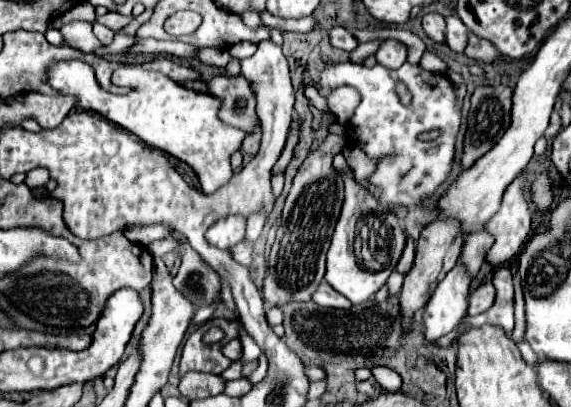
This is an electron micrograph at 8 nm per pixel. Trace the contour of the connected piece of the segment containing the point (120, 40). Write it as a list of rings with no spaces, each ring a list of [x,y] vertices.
[[[117,33],[113,43],[98,48],[95,54],[101,57],[106,54],[121,53],[122,51],[125,51],[127,47],[131,47],[131,45],[133,45],[133,39],[131,39],[131,37],[125,37],[125,35],[121,35],[121,33]]]

